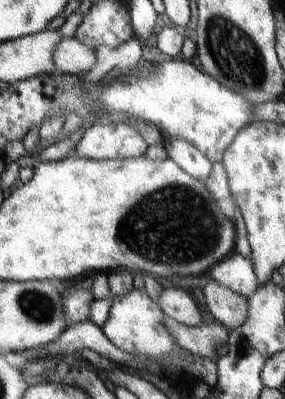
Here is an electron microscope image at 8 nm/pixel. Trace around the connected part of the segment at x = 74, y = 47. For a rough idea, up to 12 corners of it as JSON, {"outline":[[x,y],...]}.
{"outline":[[73,37],[55,47],[58,72],[85,75],[96,53]]}

